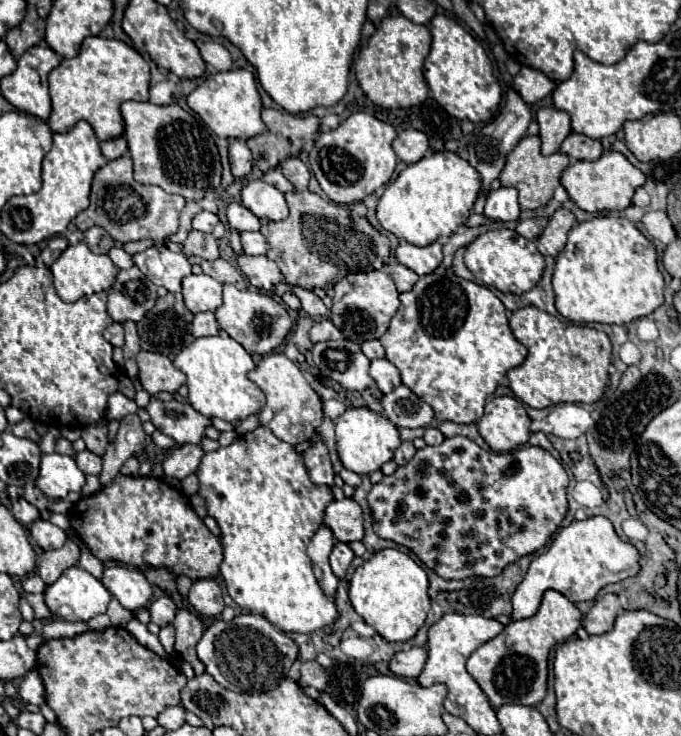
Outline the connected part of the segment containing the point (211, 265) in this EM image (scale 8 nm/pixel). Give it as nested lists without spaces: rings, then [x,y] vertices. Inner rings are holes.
[[[224,259],[202,261],[200,267],[202,267],[202,271],[204,271],[206,275],[214,277],[214,279],[220,281],[222,285],[224,285],[224,283],[232,283],[232,285],[238,287],[238,289],[244,289],[244,287],[246,287],[246,279],[242,277],[240,269],[238,269],[236,265],[232,265],[232,263],[228,263],[228,261],[224,261]]]

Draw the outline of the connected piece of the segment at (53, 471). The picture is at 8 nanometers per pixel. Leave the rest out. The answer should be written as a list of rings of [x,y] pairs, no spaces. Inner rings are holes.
[[[60,453],[42,455],[42,465],[36,485],[50,499],[64,499],[70,491],[82,489],[84,473],[76,467],[76,461],[68,455]]]

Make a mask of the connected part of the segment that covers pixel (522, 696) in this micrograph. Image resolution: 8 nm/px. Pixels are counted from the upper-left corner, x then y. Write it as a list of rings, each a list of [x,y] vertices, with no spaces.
[[[546,591],[542,605],[536,615],[520,621],[510,621],[502,633],[494,639],[478,647],[466,669],[480,685],[484,695],[488,697],[492,707],[500,707],[506,703],[518,705],[538,705],[546,697],[546,681],[548,681],[548,653],[554,645],[570,639],[580,627],[580,611],[558,591]]]

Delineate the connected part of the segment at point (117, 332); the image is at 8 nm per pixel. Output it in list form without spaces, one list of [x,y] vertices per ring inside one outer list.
[[[112,323],[110,329],[106,329],[104,337],[106,337],[106,341],[110,341],[114,347],[122,347],[122,345],[124,345],[124,329],[122,329],[122,323]]]

